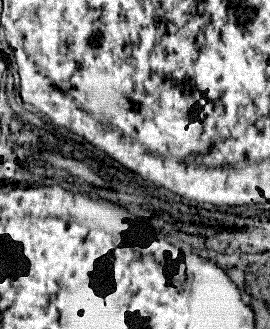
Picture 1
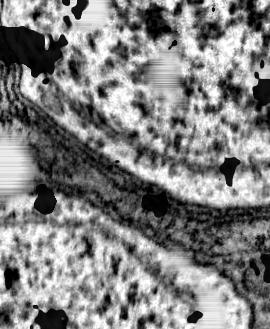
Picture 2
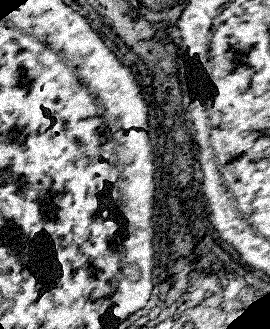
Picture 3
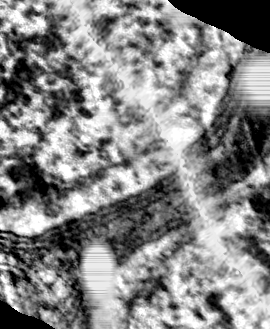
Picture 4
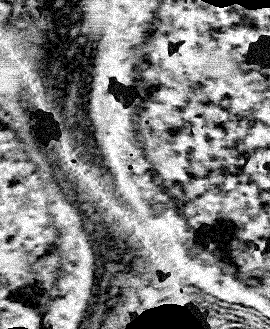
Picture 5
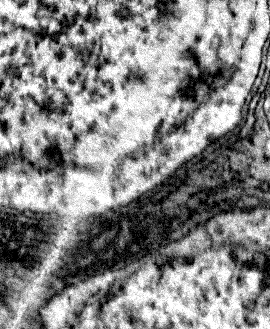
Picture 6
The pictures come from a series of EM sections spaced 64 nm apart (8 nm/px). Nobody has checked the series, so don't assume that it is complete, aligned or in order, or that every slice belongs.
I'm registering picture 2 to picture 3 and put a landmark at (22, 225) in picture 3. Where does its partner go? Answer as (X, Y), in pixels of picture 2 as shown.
(154, 36)

